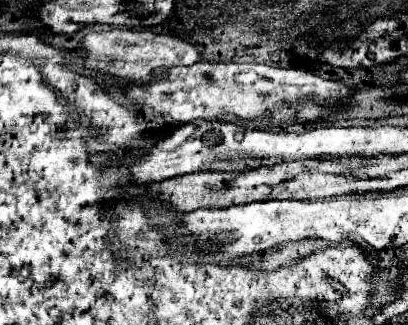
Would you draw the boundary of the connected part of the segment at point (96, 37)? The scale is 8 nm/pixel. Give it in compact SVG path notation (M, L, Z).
M108 30L108 32L90 32L82 38L84 46L84 64L86 68L94 68L100 72L108 72L114 76L122 76L126 80L136 82L148 82L148 78L154 78L156 70L162 68L162 74L168 74L174 66L192 66L200 62L200 52L194 44L188 40L182 40L178 36L164 36L154 34L150 30Z

